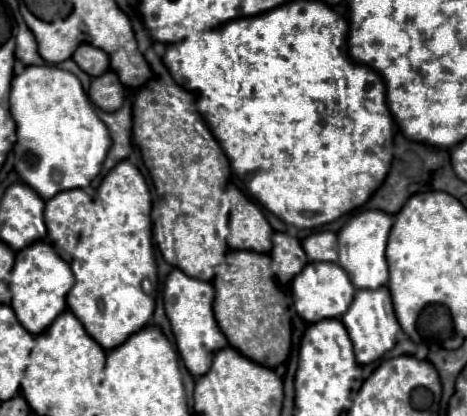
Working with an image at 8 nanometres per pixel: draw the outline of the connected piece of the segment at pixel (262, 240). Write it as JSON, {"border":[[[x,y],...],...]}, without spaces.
{"border":[[[236,193],[230,209],[230,249],[248,249],[256,253],[270,253],[272,227],[256,203],[246,195]]]}

